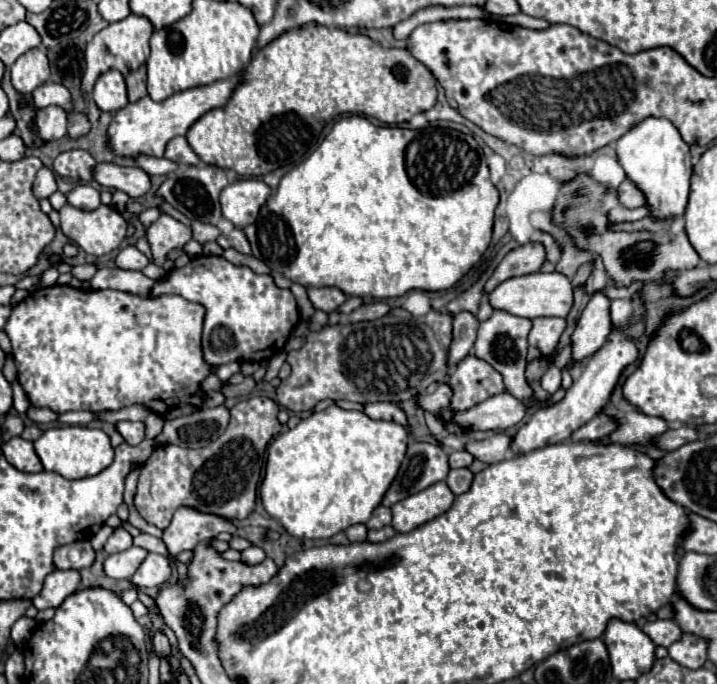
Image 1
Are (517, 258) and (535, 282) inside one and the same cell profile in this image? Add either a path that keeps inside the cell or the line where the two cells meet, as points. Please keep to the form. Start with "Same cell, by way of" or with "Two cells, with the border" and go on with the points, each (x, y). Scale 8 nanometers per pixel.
Two cells, with the border (486, 297), (498, 285), (501, 285), (508, 279), (540, 271)

